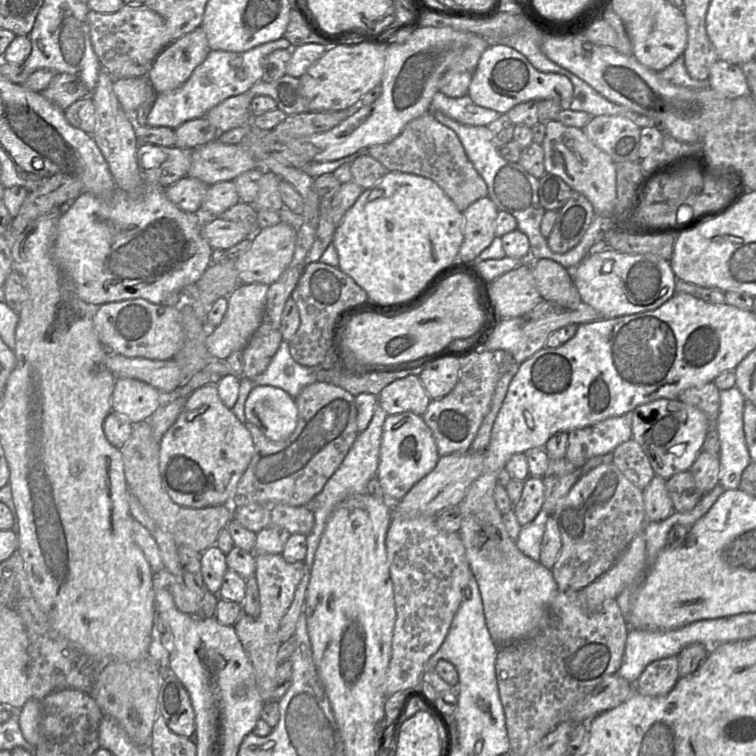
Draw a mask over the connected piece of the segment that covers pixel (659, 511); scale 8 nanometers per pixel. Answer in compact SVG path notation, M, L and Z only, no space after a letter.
M655 475L643 490L646 522L662 521L676 510L666 488L666 479Z

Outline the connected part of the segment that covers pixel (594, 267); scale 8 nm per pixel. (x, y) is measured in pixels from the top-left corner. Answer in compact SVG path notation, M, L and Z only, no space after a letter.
M606 247L594 249L580 264L573 269L573 281L583 303L596 309L602 318L616 318L660 307L676 294L676 276L670 262L654 254L627 254Z

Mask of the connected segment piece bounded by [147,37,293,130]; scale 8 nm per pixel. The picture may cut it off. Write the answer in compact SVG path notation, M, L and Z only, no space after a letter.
M282 37L246 52L211 50L182 86L156 95L153 108L147 118L147 125L169 127L175 130L187 121L202 118L213 107L230 97L245 93L260 81L262 77L261 62L264 57L278 49L291 50L292 48L290 42Z

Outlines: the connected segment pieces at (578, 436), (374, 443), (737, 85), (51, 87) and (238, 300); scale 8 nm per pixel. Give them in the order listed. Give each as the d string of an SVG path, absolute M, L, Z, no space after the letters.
M632 412L569 433L565 458L576 467L632 439Z
M377 403L368 427L358 434L338 469L326 482L321 492L319 492L308 504L314 515L314 526L311 533L306 536L307 551L303 563L305 563L309 572L311 572L315 553L330 514L336 506L349 495L367 493L366 489L368 482L372 478L377 477L383 425L387 416L387 412Z
M718 59L710 68L709 87L728 99L750 94L741 65Z
M69 73L56 74L41 93L64 111L75 101L91 95L91 91L79 77Z
M262 283L239 284L227 297L228 307L221 323L209 328L206 346L213 359L225 360L233 351L243 350L261 324L269 285Z

